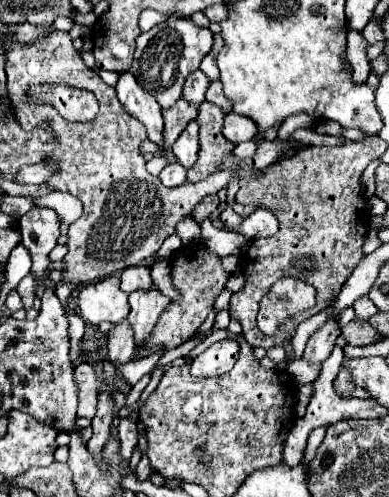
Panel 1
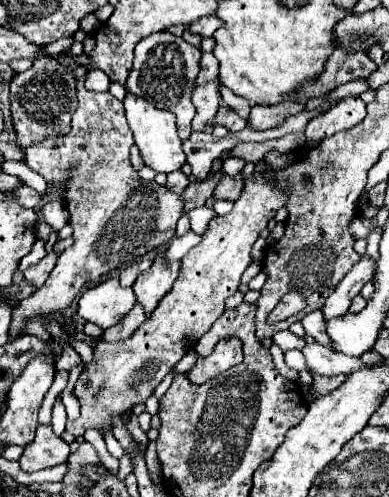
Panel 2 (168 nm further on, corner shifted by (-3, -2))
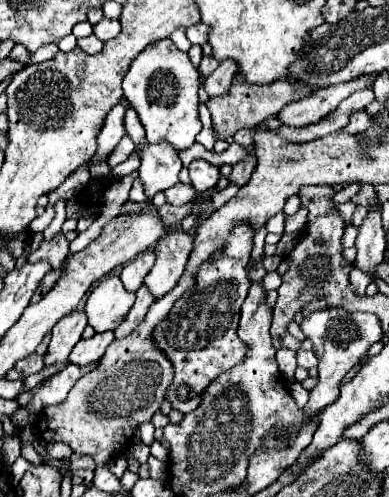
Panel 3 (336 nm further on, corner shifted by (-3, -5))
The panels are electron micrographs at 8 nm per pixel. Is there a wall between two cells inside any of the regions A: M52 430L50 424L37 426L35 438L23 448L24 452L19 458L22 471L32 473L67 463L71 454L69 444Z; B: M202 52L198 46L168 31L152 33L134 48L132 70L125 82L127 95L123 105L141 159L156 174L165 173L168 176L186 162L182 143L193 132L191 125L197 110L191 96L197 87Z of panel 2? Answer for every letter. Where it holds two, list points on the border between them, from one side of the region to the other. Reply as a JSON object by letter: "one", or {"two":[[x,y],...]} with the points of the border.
{"A":"one","B":{"two":[[127,92],[130,91],[155,106],[171,112],[176,120],[177,135],[183,141]]}}

